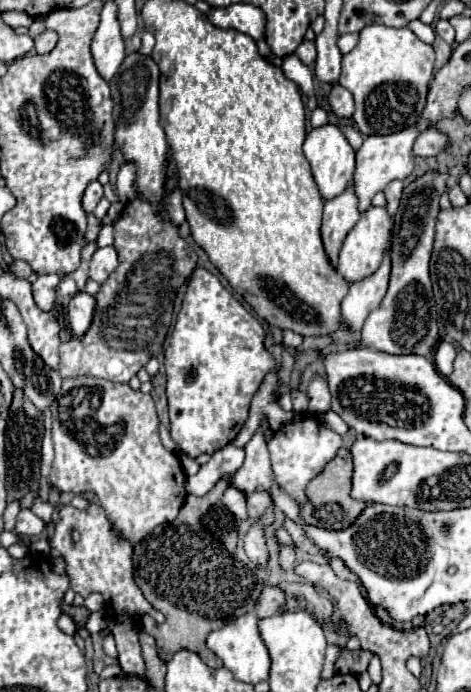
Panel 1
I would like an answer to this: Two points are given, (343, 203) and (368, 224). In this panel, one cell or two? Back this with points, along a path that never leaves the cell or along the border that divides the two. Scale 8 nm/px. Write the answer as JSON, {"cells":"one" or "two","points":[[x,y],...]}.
{"cells":"two","points":[[336,267],[344,238],[358,223],[361,213]]}

